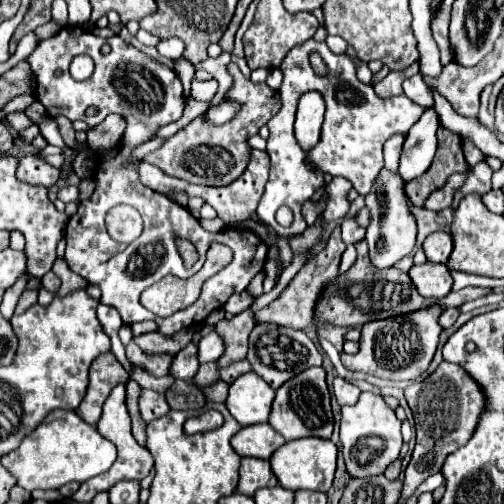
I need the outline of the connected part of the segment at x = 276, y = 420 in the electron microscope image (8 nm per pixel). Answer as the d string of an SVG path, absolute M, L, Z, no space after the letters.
M308 368L294 376L292 380L284 382L276 390L276 398L272 404L270 420L272 428L280 432L286 440L306 438L306 436L318 436L318 438L330 438L334 430L334 416L330 408L330 394L326 386L326 372L324 368Z

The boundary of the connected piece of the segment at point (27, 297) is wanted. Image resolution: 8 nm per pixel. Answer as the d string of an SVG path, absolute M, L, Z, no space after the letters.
M26 290L26 292L20 296L14 314L22 314L26 308L30 308L32 304L36 304L36 298L38 298L38 290Z

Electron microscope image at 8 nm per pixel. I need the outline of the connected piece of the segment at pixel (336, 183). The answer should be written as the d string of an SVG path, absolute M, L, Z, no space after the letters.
M334 178L328 186L326 186L326 208L324 208L324 220L336 220L340 216L344 216L350 208L348 202L348 192L352 190L352 182L346 178Z

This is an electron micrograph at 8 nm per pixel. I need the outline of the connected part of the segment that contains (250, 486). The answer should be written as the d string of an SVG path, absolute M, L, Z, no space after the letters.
M242 458L240 466L240 482L238 482L238 492L246 496L254 496L258 488L266 486L276 486L278 478L274 476L270 462L260 460L260 458Z

